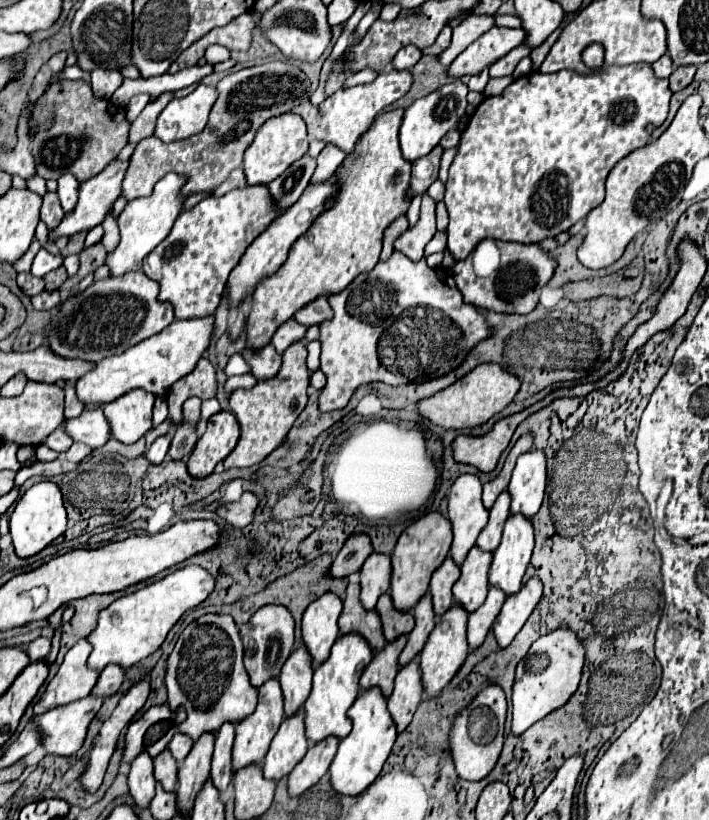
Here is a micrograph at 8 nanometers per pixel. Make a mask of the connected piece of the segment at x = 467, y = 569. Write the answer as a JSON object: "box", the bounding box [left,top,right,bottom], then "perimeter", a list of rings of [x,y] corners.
{"box":[453,546,493,614],"perimeter":[[[475,546],[461,566],[461,578],[453,586],[453,602],[469,614],[475,612],[487,598],[489,586],[485,586],[485,570],[489,570],[491,558],[493,554],[485,554]]]}

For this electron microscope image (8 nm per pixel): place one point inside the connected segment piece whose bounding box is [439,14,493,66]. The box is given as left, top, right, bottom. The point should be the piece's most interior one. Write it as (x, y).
(470, 28)

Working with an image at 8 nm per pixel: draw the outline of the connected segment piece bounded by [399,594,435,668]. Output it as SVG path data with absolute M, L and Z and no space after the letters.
M425 594L421 598L421 602L413 608L413 616L415 616L415 628L409 634L407 646L403 648L401 656L399 656L399 668L407 666L413 658L417 658L435 626L435 614L433 614L433 604L429 602L429 594Z

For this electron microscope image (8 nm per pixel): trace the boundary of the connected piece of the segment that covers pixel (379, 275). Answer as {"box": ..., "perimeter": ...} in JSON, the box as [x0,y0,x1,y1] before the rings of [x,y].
{"box":[319,252,493,412],"perimeter":[[[393,252],[371,272],[357,276],[343,292],[329,296],[329,304],[335,316],[319,326],[321,372],[327,376],[327,386],[319,396],[321,412],[345,408],[353,392],[371,382],[401,386],[445,376],[459,368],[481,340],[493,334],[477,308],[463,302],[451,272],[433,270],[425,260],[413,262],[401,252]]]}

